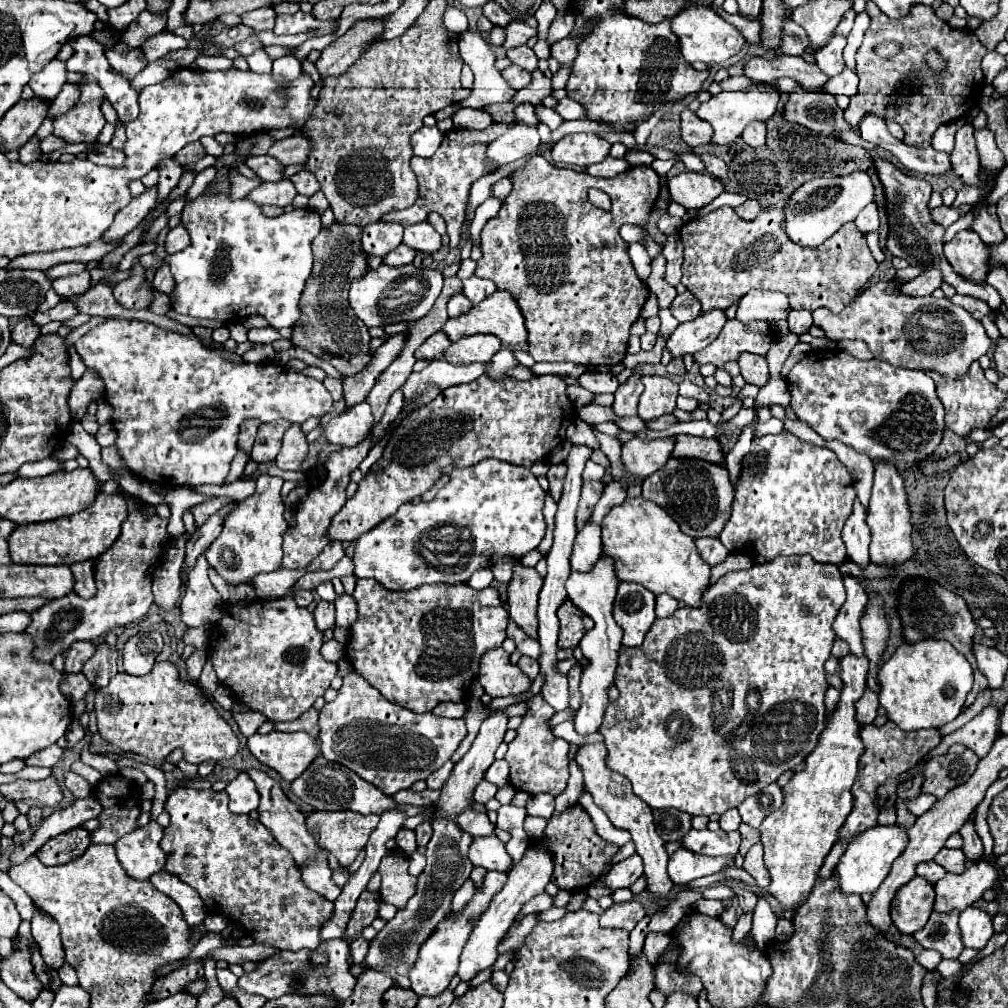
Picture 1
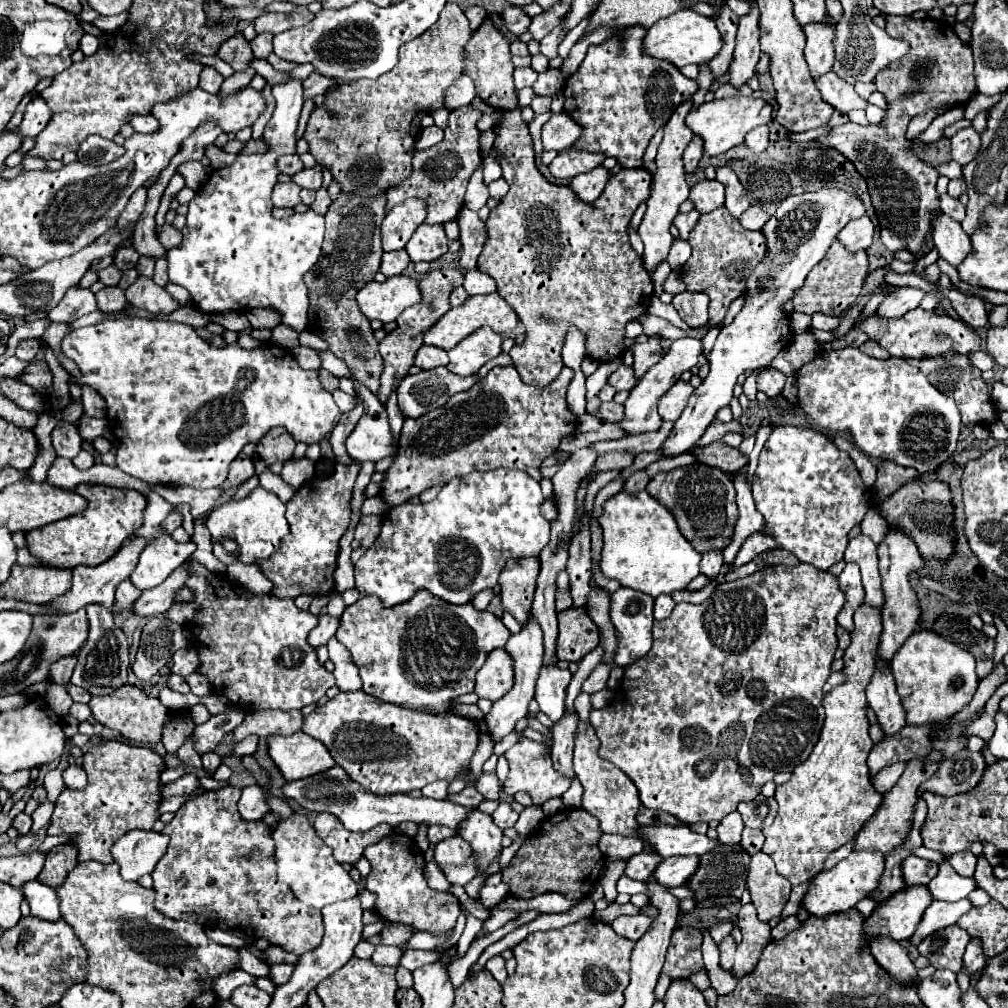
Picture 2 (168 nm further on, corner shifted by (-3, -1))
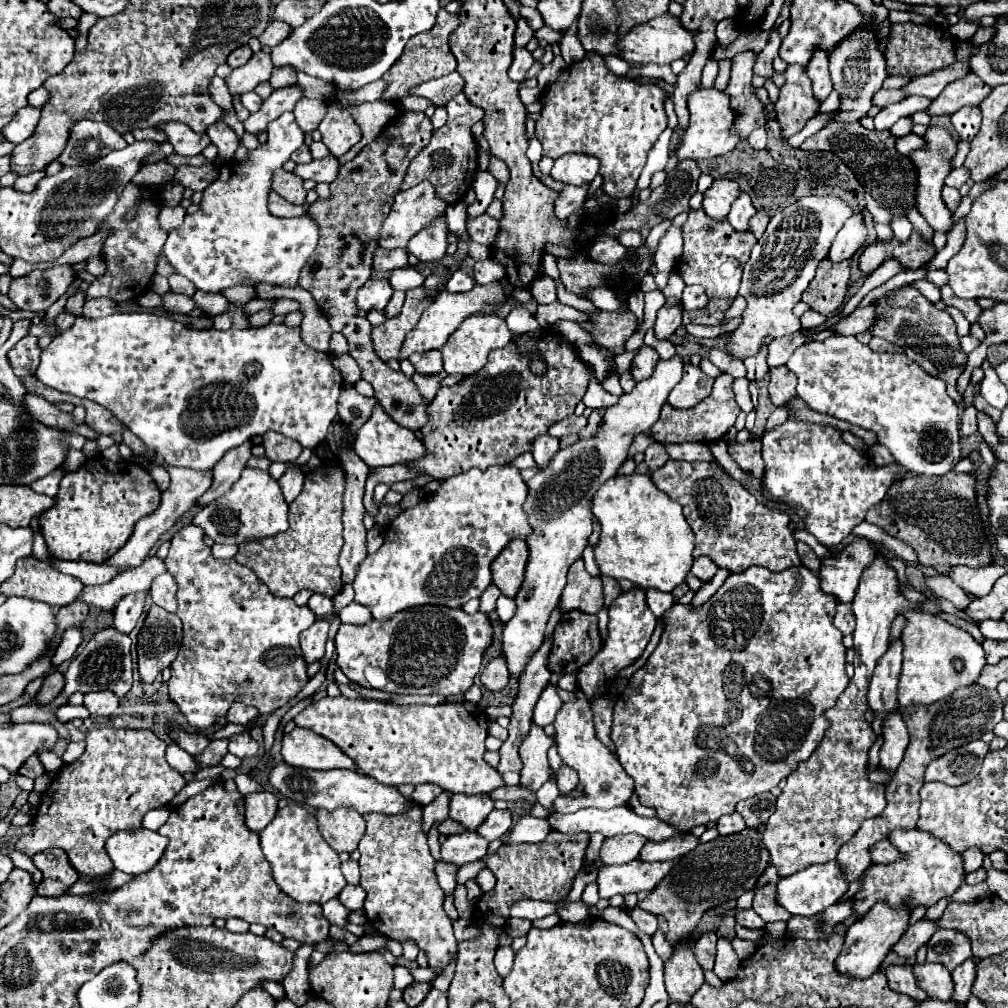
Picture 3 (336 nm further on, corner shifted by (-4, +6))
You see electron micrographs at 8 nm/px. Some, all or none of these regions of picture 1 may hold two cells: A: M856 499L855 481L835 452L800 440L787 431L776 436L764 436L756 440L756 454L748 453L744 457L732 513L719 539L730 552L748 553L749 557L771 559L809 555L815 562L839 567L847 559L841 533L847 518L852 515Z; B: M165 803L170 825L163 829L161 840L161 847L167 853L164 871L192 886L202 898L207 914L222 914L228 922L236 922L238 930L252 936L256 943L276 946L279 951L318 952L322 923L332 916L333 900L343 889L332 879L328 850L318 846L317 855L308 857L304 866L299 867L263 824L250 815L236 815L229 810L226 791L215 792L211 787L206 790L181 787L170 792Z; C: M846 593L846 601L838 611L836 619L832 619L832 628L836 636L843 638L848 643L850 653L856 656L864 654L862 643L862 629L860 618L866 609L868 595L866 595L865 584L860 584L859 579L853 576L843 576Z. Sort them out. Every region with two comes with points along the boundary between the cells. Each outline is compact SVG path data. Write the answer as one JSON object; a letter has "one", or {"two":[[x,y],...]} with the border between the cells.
{"A":"one","B":{"two":[[299,867],[300,880],[310,890],[332,902]]},"C":"one"}

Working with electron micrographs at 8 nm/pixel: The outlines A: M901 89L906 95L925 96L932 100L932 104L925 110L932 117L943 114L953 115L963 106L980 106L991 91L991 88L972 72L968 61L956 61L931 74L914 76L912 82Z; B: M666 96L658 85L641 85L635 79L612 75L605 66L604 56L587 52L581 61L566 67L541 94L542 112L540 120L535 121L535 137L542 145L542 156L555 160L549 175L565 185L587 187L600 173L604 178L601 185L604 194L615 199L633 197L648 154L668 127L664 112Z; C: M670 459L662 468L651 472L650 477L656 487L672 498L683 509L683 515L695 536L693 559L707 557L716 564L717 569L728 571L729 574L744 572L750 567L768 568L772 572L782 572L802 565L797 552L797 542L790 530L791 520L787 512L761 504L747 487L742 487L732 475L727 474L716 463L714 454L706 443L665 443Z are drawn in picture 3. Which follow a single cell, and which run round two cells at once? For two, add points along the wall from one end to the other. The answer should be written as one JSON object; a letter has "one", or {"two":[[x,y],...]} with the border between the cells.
{"A":{"two":[[970,68],[963,76],[952,81],[933,101]]},"B":{"two":[[555,160],[560,155],[569,151],[588,153],[598,161],[599,172]]},"C":{"two":[[670,459],[693,461],[715,462]]}}

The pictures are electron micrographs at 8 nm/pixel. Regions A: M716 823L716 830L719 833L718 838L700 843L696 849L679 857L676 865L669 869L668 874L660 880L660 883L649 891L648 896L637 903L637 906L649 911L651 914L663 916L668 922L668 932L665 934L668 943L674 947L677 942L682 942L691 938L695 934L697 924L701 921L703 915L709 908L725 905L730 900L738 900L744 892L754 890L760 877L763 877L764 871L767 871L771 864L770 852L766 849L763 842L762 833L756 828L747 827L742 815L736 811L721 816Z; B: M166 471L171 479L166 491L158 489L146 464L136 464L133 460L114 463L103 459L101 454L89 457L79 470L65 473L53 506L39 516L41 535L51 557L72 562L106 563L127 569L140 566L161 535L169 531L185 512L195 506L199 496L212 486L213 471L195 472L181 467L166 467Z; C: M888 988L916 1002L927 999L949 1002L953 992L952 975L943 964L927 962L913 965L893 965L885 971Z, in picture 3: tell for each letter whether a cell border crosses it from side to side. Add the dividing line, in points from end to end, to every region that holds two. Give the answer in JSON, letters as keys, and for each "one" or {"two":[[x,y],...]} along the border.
{"A":{"two":[[746,826],[736,833],[719,835]]},"B":{"two":[[161,491],[160,501],[155,510],[144,515],[135,524],[123,546],[104,562]]},"C":{"two":[[912,965],[912,975],[915,982],[927,993],[929,998]]}}

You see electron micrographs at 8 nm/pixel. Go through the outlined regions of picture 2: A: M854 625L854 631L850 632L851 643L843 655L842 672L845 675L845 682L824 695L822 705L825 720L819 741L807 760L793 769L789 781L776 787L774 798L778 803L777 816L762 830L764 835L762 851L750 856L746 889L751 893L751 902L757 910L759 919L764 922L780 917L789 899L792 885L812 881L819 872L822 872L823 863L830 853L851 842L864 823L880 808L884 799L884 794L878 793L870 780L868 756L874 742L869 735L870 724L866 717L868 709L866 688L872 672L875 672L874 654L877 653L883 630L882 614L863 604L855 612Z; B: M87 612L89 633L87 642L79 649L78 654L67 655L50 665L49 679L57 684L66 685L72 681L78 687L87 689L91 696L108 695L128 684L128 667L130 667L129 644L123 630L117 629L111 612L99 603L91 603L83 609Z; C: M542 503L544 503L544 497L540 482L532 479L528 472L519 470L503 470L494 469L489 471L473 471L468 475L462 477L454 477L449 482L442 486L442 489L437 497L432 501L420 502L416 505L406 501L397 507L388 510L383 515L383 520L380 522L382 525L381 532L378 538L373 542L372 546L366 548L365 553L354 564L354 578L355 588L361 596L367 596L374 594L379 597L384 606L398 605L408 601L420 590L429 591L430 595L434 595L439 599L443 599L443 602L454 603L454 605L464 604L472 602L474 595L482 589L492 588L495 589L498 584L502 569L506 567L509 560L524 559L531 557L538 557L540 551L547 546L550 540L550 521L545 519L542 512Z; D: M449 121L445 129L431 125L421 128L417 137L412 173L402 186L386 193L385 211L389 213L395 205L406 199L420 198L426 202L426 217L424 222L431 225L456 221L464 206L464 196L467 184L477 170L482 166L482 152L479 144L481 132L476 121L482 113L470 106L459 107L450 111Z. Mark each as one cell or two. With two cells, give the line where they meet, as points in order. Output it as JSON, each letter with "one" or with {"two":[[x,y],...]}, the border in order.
{"A":{"two":[[762,849],[770,857],[776,870],[792,884]]},"B":{"two":[[77,654],[77,661],[72,670],[71,680]]},"C":"one","D":{"two":[[444,130],[443,138],[440,142],[418,151]]}}

